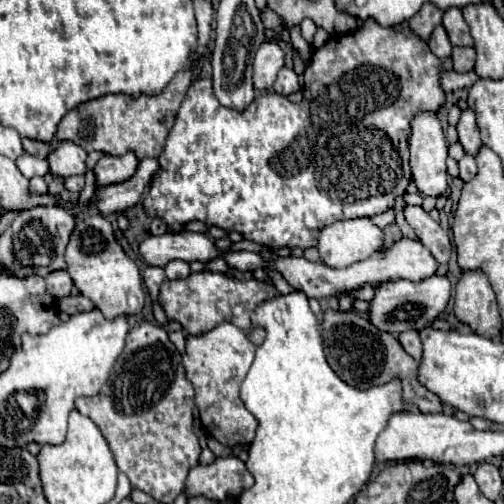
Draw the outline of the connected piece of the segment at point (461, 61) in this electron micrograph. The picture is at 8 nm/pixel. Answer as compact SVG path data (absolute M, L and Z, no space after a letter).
M454 47L452 61L454 61L454 71L456 73L468 73L468 71L474 69L476 51L472 47Z

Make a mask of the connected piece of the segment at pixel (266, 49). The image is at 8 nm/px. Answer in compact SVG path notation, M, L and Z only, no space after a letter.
M266 41L256 51L254 63L252 63L252 81L256 91L268 91L272 89L272 83L276 81L276 73L284 65L284 53L278 43Z

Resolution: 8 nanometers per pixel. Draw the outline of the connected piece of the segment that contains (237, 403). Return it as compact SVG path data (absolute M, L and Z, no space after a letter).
M228 321L218 323L212 331L204 335L186 337L186 353L182 355L182 363L196 391L200 421L214 439L218 439L224 447L230 449L250 445L258 427L258 419L244 407L238 395L240 383L246 377L254 361L254 355L256 355L256 345L246 337L246 333L240 327Z

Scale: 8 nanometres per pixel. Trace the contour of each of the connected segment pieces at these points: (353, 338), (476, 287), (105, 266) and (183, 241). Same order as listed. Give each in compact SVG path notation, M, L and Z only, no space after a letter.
M326 311L322 323L322 339L328 365L348 385L356 389L370 389L398 379L402 383L402 399L406 403L412 403L422 413L442 411L442 401L416 381L418 363L402 349L396 335L372 327L372 323L368 323L366 317L356 315L356 311Z
M482 271L462 273L456 285L454 313L458 321L466 323L474 333L486 339L498 339L502 333L496 295Z
M90 215L78 219L72 239L66 247L66 263L68 273L74 285L80 289L84 297L88 297L102 315L112 321L118 315L138 315L144 307L144 289L142 277L132 259L126 257L122 247L118 245L112 225L102 215Z
M166 233L166 235L150 235L138 245L140 257L148 265L166 267L172 259L184 259L184 261L210 261L218 255L218 249L214 247L214 241L204 233Z

